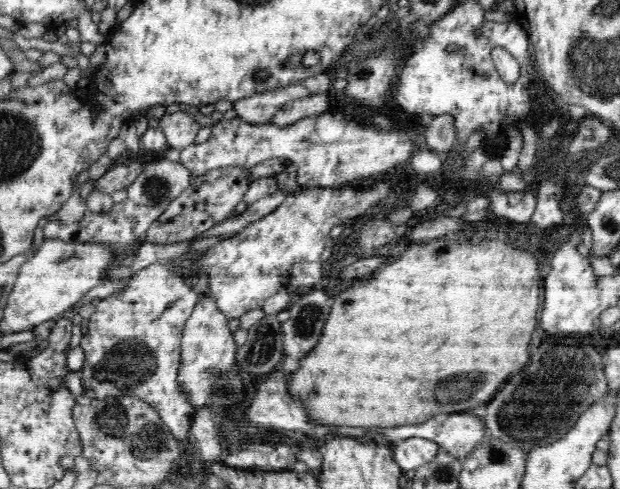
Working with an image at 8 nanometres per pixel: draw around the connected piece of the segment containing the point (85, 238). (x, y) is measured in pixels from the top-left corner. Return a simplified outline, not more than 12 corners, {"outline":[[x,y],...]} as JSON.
{"outline":[[127,198],[70,225],[49,220],[43,239],[103,243],[124,257],[165,209]]}

